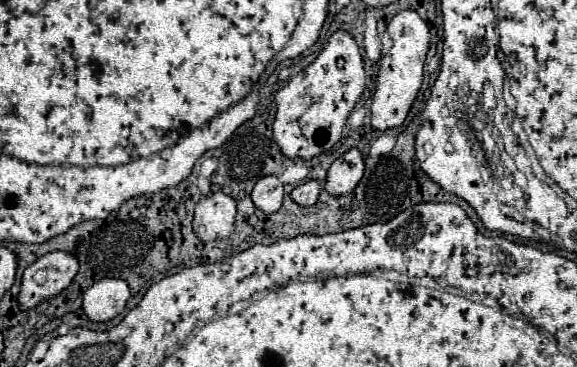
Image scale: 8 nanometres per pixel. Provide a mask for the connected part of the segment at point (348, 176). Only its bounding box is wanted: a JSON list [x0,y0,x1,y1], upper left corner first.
[325,147,365,195]

